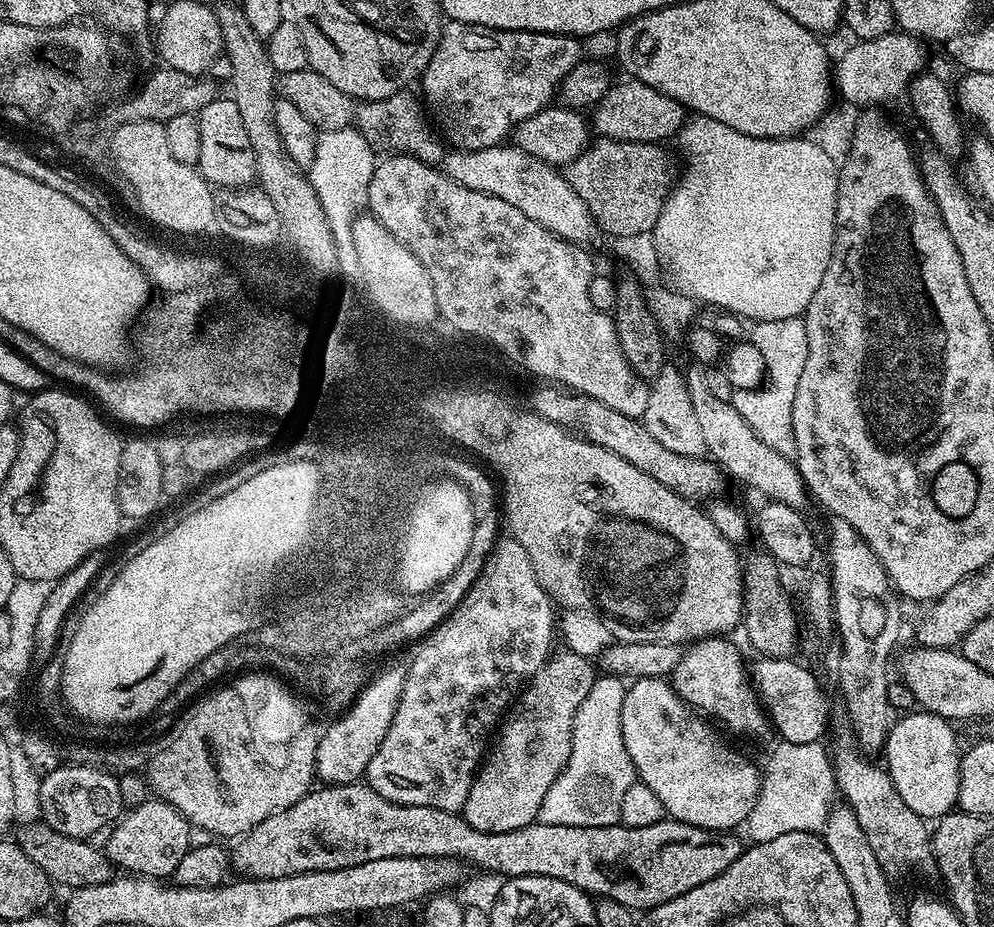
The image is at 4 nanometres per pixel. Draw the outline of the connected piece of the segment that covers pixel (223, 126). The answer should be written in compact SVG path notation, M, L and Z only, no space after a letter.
M217 96L197 113L201 131L198 171L209 185L220 190L243 190L256 180L256 159L254 146L242 126L242 114L230 96Z

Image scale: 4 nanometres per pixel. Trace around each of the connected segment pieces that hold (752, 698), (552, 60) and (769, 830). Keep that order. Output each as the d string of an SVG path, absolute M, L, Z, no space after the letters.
M705 638L693 643L672 672L670 683L672 689L697 713L721 725L724 723L732 732L741 732L744 736L764 736L770 732L768 713L765 712L764 705L750 679L750 672L746 664L744 668L744 656L728 641L728 638Z
M445 23L438 46L422 73L423 103L435 127L449 145L452 143L453 149L473 152L501 147L507 141L504 139L507 136L509 139L516 127L526 122L526 118L553 103L566 74L570 74L570 70L574 70L574 66L582 59L580 44L581 41L575 36L559 36L549 32L507 32L477 24Z
M780 740L776 744L767 766L764 766L755 810L746 821L746 829L753 843L770 841L779 835L794 832L821 833L837 795L831 757L821 741L792 743Z

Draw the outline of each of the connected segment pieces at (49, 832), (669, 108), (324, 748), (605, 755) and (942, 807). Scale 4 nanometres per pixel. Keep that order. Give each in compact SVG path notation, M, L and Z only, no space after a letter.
M42 820L23 823L17 827L16 843L36 866L43 870L55 885L68 887L68 890L101 885L113 879L114 868L103 851L94 848L89 841L72 839L68 835L58 834L53 827Z
M624 78L624 81L613 83L612 89L597 102L590 112L590 128L597 137L605 140L625 140L626 142L642 142L643 144L660 144L677 135L686 119L686 109L674 98L646 86L640 80Z
M400 667L388 668L373 680L371 677L343 715L334 719L336 721L325 732L323 729L316 751L316 774L325 785L355 784L367 773L370 758L374 758L378 746L382 746L382 738L386 738L386 730L390 730L405 675L405 669Z
M597 675L594 686L590 686L590 694L586 694L582 706L578 706L570 758L558 778L554 778L554 786L546 790L546 798L542 798L539 823L554 826L610 826L620 823L622 798L638 780L622 736L622 702L627 693L621 677Z
M913 710L897 719L884 743L882 760L894 782L894 790L898 790L898 798L928 822L947 816L956 808L962 744L956 741L956 732L952 728L955 727L941 716Z

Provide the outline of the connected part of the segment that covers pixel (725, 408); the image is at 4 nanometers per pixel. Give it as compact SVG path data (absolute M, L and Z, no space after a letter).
M698 362L684 372L687 392L694 405L694 414L702 425L705 449L711 459L730 475L762 492L767 499L782 502L798 509L805 507L808 491L795 463L787 456L768 447L729 400L714 398L707 384L708 370Z

